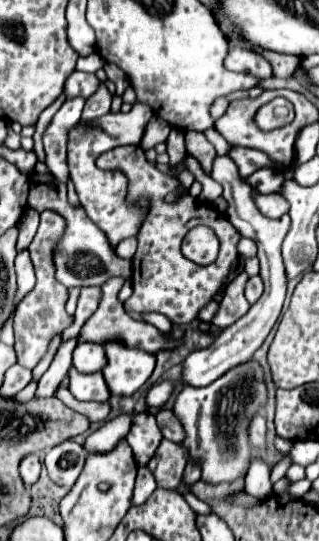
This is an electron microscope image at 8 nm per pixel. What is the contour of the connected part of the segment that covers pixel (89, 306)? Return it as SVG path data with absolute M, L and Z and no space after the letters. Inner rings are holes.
M81 288L79 302L77 302L77 312L75 312L75 320L73 320L73 324L65 330L63 340L73 338L75 334L81 332L83 324L85 324L85 322L91 318L91 314L97 310L99 300L101 300L101 288Z

